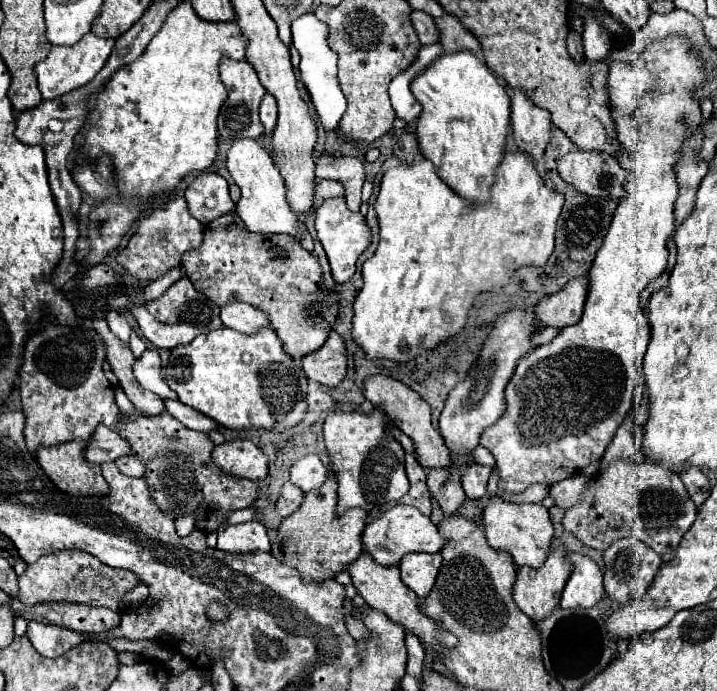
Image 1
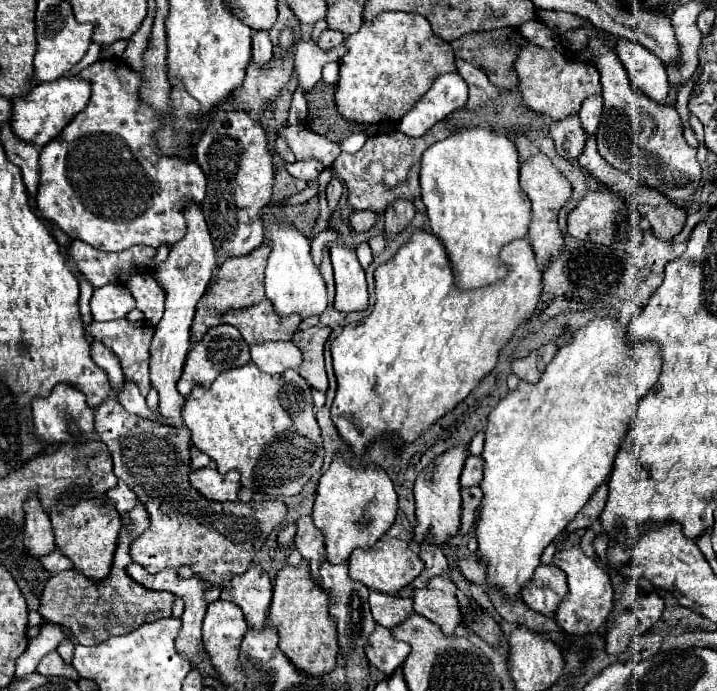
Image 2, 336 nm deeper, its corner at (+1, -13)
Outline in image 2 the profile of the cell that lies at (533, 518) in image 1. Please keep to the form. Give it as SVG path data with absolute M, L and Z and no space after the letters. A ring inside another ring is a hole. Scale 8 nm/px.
M540 564L534 578L522 588L520 596L532 610L540 614L554 614L566 592L568 586L564 572L554 564Z

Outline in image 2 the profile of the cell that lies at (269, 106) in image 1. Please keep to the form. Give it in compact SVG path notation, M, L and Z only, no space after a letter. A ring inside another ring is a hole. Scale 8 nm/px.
M254 32L254 40L252 40L252 62L256 62L258 66L268 66L268 62L272 60L274 46L268 38L268 32Z

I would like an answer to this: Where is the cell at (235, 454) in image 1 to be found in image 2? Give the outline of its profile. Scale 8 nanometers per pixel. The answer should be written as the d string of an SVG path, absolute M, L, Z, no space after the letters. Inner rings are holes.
M200 468L190 474L190 482L208 500L218 500L218 502L238 500L240 472L236 470L220 474L216 468Z

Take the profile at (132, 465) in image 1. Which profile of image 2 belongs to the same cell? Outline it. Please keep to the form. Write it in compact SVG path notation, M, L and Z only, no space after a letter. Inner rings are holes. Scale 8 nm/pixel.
M118 482L116 488L106 492L106 496L114 502L114 506L116 506L116 510L120 514L124 514L124 512L128 512L128 510L132 510L136 506L136 494L124 482Z

